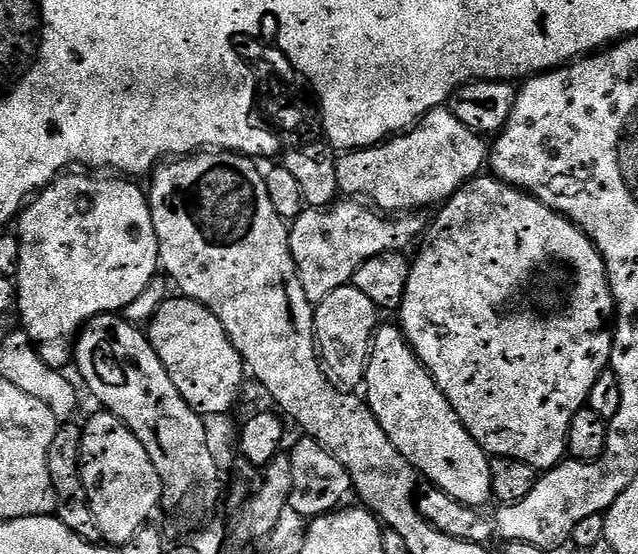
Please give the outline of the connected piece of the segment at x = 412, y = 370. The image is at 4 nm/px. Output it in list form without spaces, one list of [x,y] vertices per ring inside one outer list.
[[[399,326],[377,327],[363,386],[368,387],[368,408],[374,417],[378,417],[378,425],[386,429],[390,445],[394,445],[394,449],[410,461],[417,473],[423,478],[425,475],[433,488],[445,491],[450,497],[461,499],[471,507],[484,509],[493,502],[492,459],[488,452],[481,449],[478,441],[466,433],[466,425],[458,421],[458,413],[454,413],[432,374],[413,353]]]

